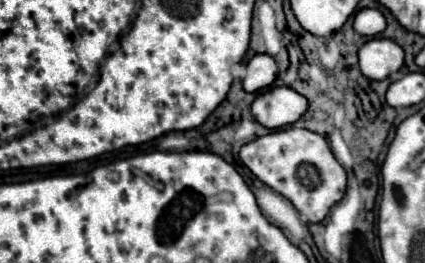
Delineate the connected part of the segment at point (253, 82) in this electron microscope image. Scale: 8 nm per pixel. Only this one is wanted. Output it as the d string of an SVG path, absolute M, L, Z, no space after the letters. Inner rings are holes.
M255 54L247 62L247 76L243 80L243 88L247 92L257 92L269 88L277 78L277 62L269 54Z

